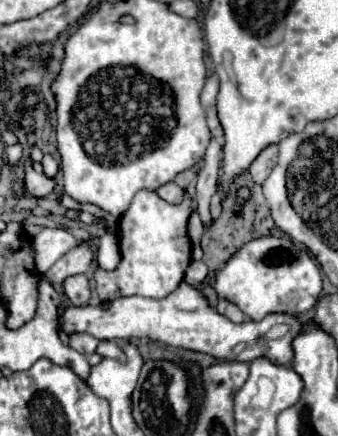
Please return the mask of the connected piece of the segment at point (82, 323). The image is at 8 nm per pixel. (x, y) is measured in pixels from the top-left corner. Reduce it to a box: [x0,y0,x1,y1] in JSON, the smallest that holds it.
[58,283,300,365]

